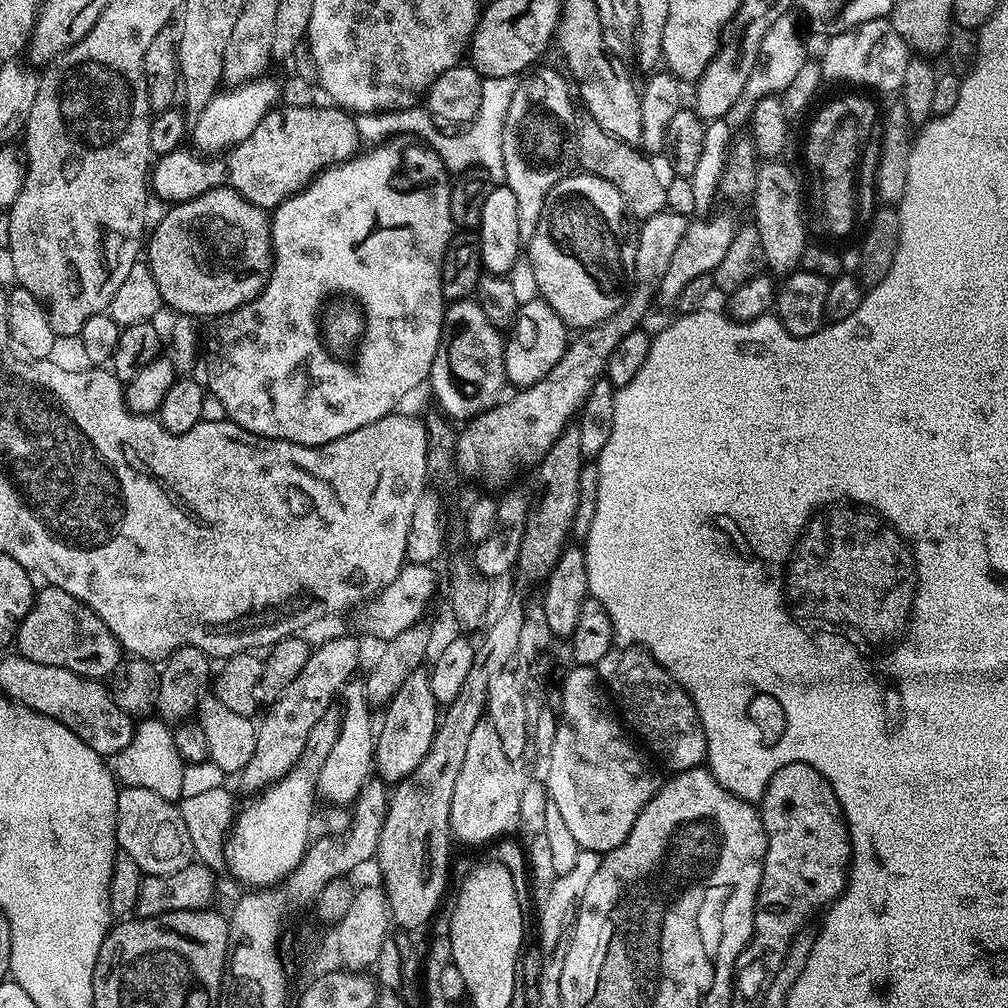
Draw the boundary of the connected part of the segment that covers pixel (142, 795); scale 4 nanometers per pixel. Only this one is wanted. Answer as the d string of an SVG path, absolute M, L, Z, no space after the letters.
M121 787L117 791L116 843L138 862L141 872L150 876L174 874L174 870L182 870L194 860L189 831L179 807L153 790Z

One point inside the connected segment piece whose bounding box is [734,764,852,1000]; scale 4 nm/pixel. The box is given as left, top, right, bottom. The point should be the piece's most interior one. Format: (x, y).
(809, 853)

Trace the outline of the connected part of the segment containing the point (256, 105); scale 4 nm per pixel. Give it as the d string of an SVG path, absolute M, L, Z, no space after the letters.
M261 78L249 84L234 86L229 90L220 90L215 93L209 105L202 110L197 125L190 129L190 140L196 143L197 153L221 152L224 154L241 144L246 138L250 138L250 134L254 134L258 122L262 122L264 115L272 111L278 100L277 81L268 79Z

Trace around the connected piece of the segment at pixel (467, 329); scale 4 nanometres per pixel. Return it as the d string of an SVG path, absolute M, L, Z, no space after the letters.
M475 299L453 300L445 307L440 345L430 377L439 411L445 417L467 422L501 403L506 389L504 341L501 329L486 319Z

